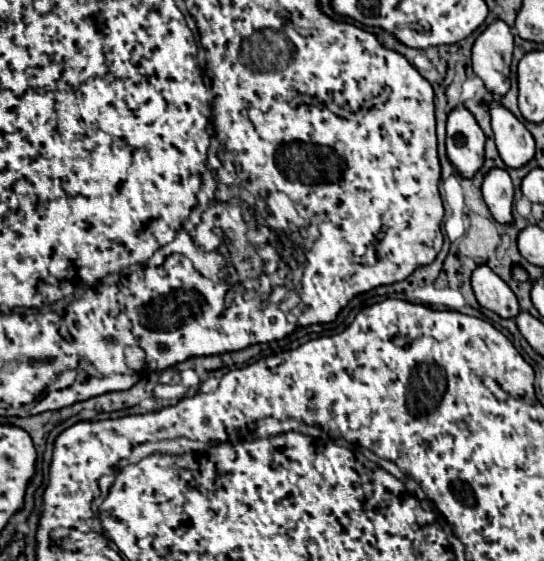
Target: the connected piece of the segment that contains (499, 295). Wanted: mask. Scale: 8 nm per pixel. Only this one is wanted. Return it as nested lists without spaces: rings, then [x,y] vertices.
[[[478,266],[472,274],[472,288],[482,308],[496,312],[500,318],[516,318],[520,304],[508,284],[488,266]]]

